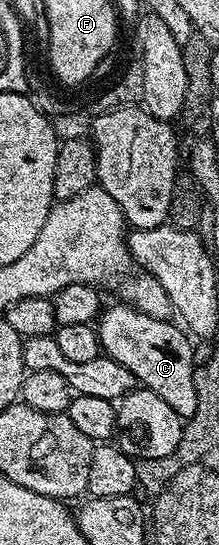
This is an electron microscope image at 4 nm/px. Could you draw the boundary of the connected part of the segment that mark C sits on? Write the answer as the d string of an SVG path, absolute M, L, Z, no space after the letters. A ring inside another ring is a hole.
M122 303L114 304L108 309L106 306L97 318L102 352L117 359L121 367L129 367L136 382L142 388L161 395L161 399L165 399L179 417L191 417L193 411L197 411L197 362L195 349L191 346L192 338L174 320L153 319L153 315L145 315L140 309L132 309Z

